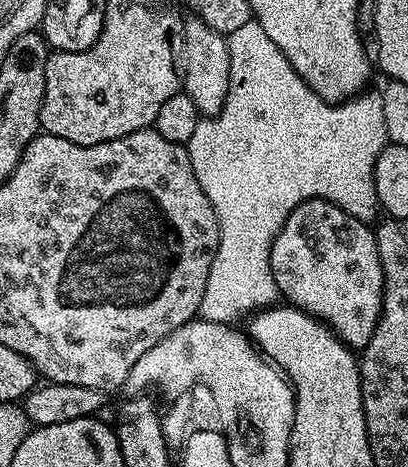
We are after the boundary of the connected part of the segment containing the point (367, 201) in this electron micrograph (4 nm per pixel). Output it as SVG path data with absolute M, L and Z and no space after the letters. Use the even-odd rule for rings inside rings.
M251 18L247 22L243 22L243 26L239 26L239 30L228 33L227 39L229 42L229 85L225 104L222 106L221 112L212 117L211 122L202 122L199 126L195 126L195 134L191 134L187 145L191 166L195 170L195 178L199 178L199 186L203 186L203 194L207 194L207 198L215 210L215 218L219 222L219 246L215 258L211 262L211 274L207 274L207 290L203 290L203 302L199 316L202 320L220 324L233 324L240 316L248 317L260 309L278 303L279 293L269 265L271 246L275 242L283 222L287 222L291 210L295 210L295 206L299 206L304 200L326 200L339 206L347 214L366 222L378 219L375 162L386 144L390 143L386 119L383 118L383 98L380 91L366 90L354 96L352 100L344 102L330 102L319 98L319 94L315 94L315 90L311 90L311 86L307 86L307 82L303 82L303 78L299 78L299 74L293 69L291 62L287 62L283 50L279 50L279 46L275 46L275 42L271 42L271 38L267 38L263 26L259 26L259 22L255 19Z

